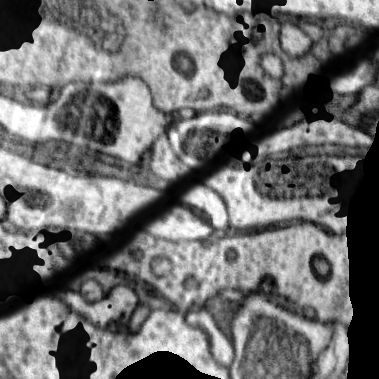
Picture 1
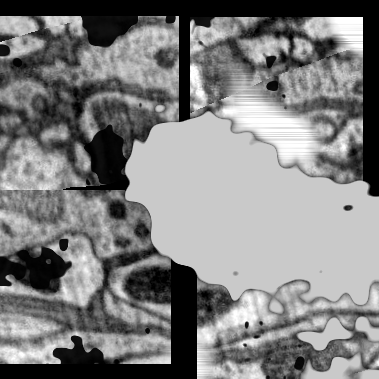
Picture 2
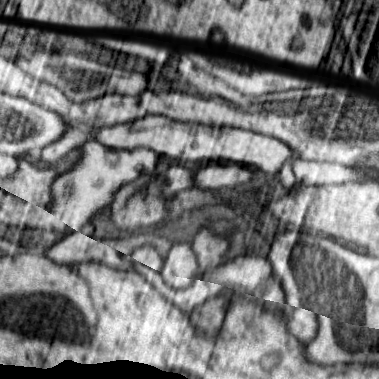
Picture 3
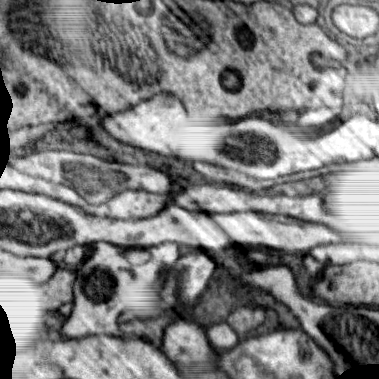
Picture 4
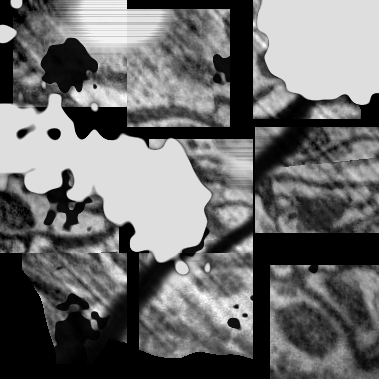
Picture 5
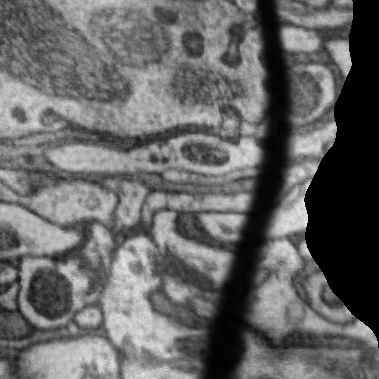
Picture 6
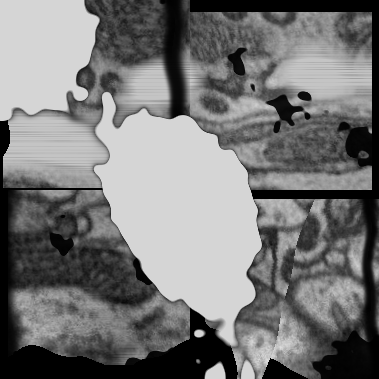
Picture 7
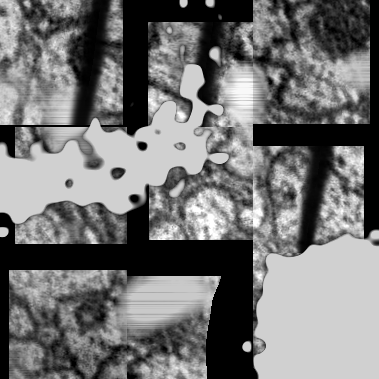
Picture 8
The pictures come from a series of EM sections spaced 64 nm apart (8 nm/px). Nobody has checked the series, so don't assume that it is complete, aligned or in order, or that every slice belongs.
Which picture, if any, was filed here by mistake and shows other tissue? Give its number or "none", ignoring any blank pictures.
8

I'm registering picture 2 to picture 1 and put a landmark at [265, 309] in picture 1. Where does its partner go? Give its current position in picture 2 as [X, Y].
[118, 109]

